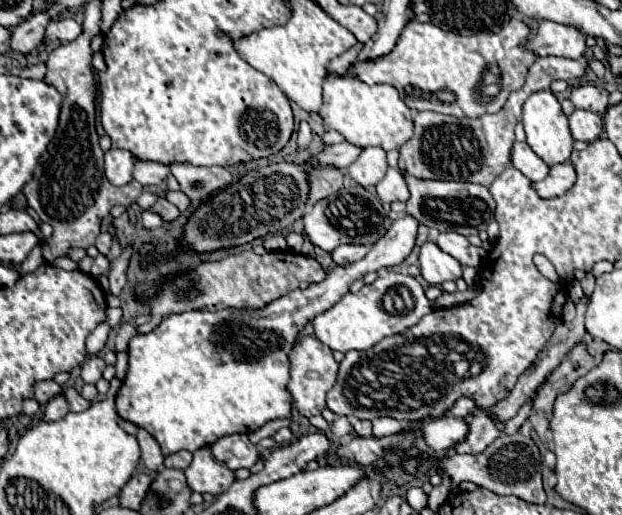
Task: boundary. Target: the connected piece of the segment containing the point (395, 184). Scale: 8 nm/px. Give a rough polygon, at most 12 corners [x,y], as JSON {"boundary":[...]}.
{"boundary":[[397,168],[377,184],[381,202],[407,202],[409,190]]}

